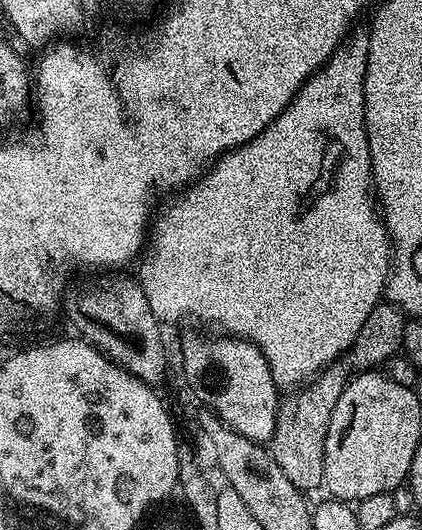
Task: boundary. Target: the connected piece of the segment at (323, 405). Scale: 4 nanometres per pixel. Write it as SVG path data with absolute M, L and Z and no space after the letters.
M388 300L382 301L371 312L371 316L367 316L359 336L353 342L353 347L347 352L350 370L344 366L344 361L338 360L332 366L326 366L308 384L302 385L296 392L290 393L293 394L290 398L282 397L280 399L277 407L277 431L274 432L271 439L271 453L273 459L279 464L279 468L283 468L287 480L291 480L291 484L295 484L295 488L299 488L303 492L310 492L309 490L315 489L316 486L320 487L324 483L323 452L327 440L327 424L331 424L331 412L335 412L335 403L339 400L339 396L343 396L343 388L351 377L351 371L364 372L372 370L380 367L388 358L398 357L403 344L403 328L406 321L406 315L402 314L397 306Z

